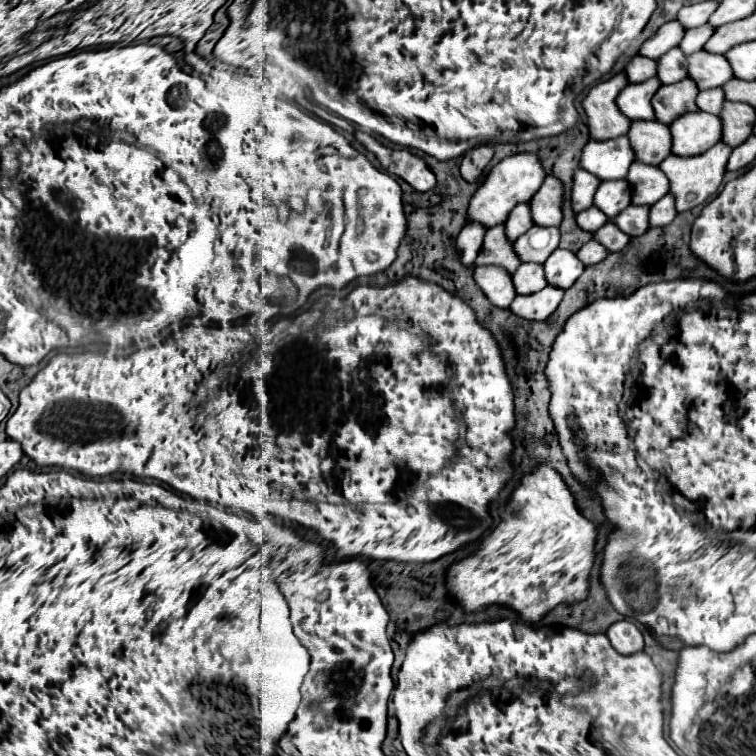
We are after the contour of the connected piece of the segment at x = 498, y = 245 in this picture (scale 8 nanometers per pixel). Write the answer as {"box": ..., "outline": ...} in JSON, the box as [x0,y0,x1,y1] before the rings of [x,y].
{"box":[475,225,521,273],"outline":[[[503,225],[487,229],[485,241],[475,259],[475,265],[497,265],[497,267],[503,267],[507,273],[513,273],[521,265],[521,261],[517,261],[517,255],[513,253],[511,243],[503,233]]]}

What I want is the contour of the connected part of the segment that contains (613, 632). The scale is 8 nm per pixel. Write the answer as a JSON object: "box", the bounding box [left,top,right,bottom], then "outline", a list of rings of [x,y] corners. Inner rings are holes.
{"box":[607,621,643,655],"outline":[[[617,621],[609,627],[607,637],[611,645],[621,653],[621,655],[633,655],[643,649],[643,637],[641,631],[631,623],[631,621]]]}

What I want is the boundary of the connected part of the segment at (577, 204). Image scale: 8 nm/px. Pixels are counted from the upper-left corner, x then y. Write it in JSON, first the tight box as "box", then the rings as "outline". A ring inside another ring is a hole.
{"box":[571,169,597,213],"outline":[[[575,169],[573,187],[571,187],[571,209],[579,213],[593,205],[593,191],[597,191],[597,179],[583,169]]]}

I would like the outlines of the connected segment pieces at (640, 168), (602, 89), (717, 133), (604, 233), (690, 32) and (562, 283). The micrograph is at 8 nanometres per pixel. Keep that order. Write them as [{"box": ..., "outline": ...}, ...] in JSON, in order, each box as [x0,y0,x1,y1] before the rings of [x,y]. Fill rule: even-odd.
[{"box":[625,163,669,205],"outline":[[[633,163],[625,179],[633,191],[631,193],[633,205],[653,205],[663,195],[667,195],[667,189],[669,189],[669,181],[665,181],[665,175],[661,175],[661,169],[651,165]]]},{"box":[581,73,629,141],"outline":[[[619,73],[611,77],[609,81],[597,83],[591,87],[587,97],[581,101],[585,113],[587,113],[587,127],[589,127],[589,137],[595,141],[607,141],[615,139],[619,135],[627,135],[629,121],[621,117],[615,99],[617,93],[627,87],[625,73]]]},{"box":[671,113,721,157],"outline":[[[685,113],[673,121],[671,153],[679,157],[701,155],[721,139],[721,119],[711,113]]]},{"box":[593,221,631,253],"outline":[[[607,221],[599,231],[593,233],[593,239],[601,243],[609,253],[617,253],[629,243],[631,237],[625,237],[625,233],[621,233],[611,221]]]},{"box":[677,25,713,55],"outline":[[[707,25],[697,27],[697,29],[687,29],[677,47],[679,47],[685,55],[691,55],[691,53],[703,49],[707,37],[711,37],[711,35],[713,35],[713,29],[709,29]]]},{"box":[543,249,585,289],"outline":[[[555,249],[543,265],[547,285],[557,289],[569,289],[583,273],[583,269],[585,267],[581,261],[577,261],[577,255],[567,249]]]}]

